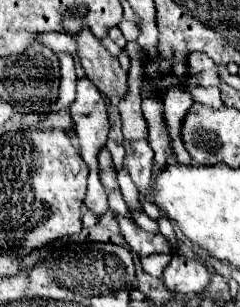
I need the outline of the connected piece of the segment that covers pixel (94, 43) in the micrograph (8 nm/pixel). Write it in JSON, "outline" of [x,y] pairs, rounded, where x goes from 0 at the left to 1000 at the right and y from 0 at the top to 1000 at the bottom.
{"outline":[[[363,85],[304,117],[321,143],[321,182],[354,221],[363,254],[488,345],[529,293],[529,241],[496,195],[363,98]]]}

